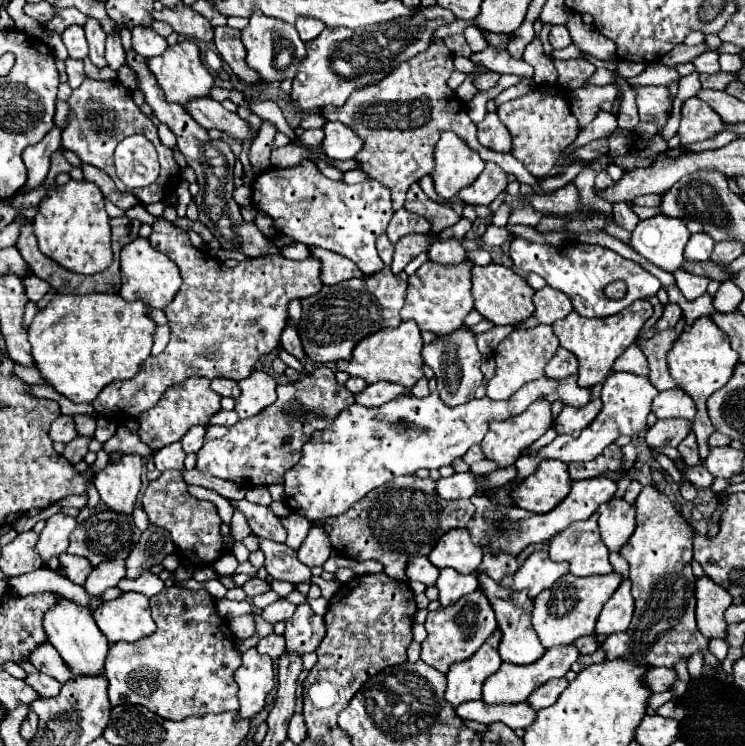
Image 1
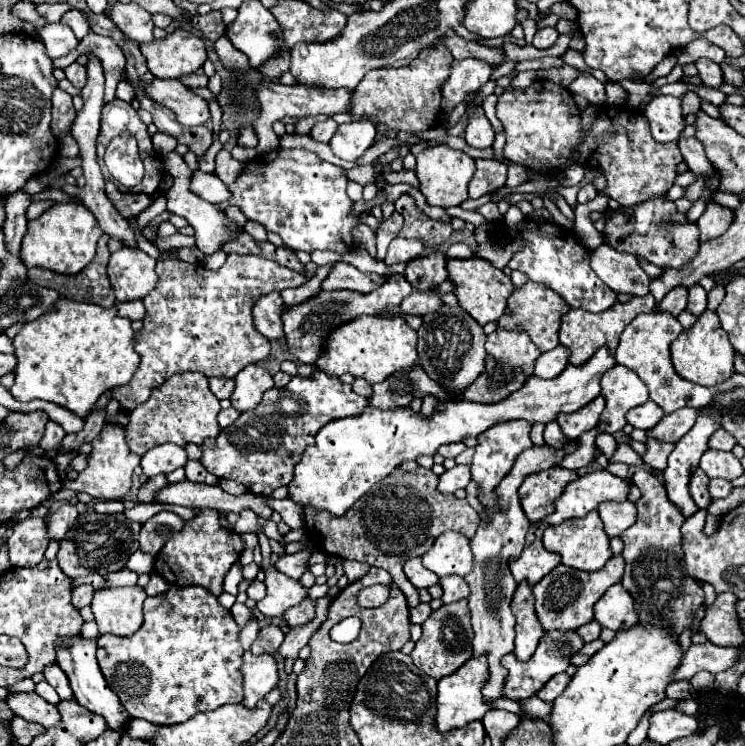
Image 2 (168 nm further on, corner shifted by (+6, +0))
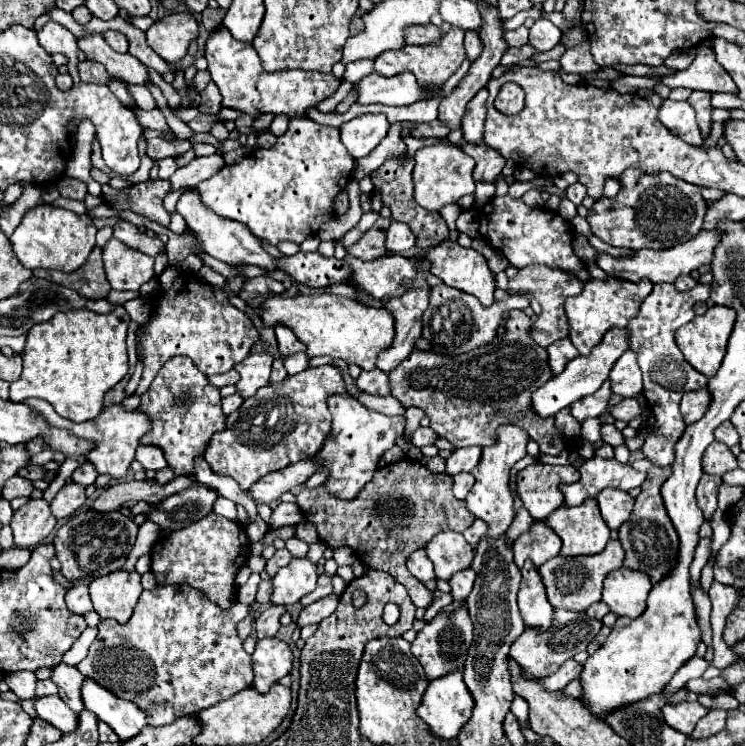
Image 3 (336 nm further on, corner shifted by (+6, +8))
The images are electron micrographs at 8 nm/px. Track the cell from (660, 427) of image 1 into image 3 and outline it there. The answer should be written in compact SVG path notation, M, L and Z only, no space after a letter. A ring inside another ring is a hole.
M707 388L685 394L683 400L681 400L681 416L683 416L685 424L693 424L695 420L699 420L705 414L707 406L709 406L709 392L707 392Z

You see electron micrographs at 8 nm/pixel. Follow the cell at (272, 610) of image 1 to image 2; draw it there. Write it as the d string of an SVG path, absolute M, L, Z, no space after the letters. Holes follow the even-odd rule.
M261 548L261 554L263 554L261 570L265 572L267 596L261 602L257 602L257 608L261 610L263 616L269 616L269 618L283 616L285 610L289 610L291 606L307 598L309 588L305 588L299 580L293 580L275 570L275 566L271 564L271 554L273 554L271 548Z

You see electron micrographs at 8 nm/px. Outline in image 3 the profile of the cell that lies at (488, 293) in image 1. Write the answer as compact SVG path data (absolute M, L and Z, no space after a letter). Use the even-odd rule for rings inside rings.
M445 240L439 246L431 248L425 256L431 262L431 274L439 276L447 286L453 286L461 292L467 292L475 296L483 306L491 306L495 302L493 292L495 292L495 274L491 272L487 260L483 254L479 254L473 248L461 248L457 242Z

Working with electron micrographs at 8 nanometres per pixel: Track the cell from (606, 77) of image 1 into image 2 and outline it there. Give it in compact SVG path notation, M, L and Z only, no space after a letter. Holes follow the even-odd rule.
M589 72L581 74L571 86L569 90L573 94L579 94L583 96L591 106L601 106L605 102L605 88L603 88L603 82L599 82L597 78L593 78Z

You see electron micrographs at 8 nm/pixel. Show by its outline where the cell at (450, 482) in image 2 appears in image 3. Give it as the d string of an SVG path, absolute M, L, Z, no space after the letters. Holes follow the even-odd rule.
M477 446L453 450L453 454L447 458L445 472L449 476L461 474L461 472L471 472L475 468L475 464L479 462L479 458L481 458L481 448L477 448Z

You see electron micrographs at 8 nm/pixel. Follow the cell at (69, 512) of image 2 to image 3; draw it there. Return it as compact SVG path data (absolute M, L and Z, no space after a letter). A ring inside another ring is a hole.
M67 484L59 490L59 494L55 496L55 500L51 502L51 514L61 520L67 518L71 514L75 514L83 504L85 504L87 496L85 496L85 488L81 484Z

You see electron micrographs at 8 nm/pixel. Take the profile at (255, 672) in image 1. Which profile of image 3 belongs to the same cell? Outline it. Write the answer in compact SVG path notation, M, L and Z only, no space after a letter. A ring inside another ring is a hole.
M277 638L259 640L251 656L251 662L255 672L253 688L265 694L271 688L271 684L275 684L279 678L289 674L293 664L293 652L285 642Z

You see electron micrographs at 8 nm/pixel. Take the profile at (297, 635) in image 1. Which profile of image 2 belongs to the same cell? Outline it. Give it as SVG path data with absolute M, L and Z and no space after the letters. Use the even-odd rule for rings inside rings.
M313 598L303 600L301 604L289 608L289 612L283 614L283 618L287 620L287 624L289 624L291 628L307 624L309 620L313 620L313 616L315 616L315 600L313 600Z

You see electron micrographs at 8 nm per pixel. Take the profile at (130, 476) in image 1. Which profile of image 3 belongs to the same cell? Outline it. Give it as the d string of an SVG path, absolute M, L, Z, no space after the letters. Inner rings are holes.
M25 400L23 404L29 404L31 408L37 408L37 412L43 412L45 420L51 422L55 428L65 428L65 430L73 432L75 436L93 442L95 448L91 448L87 452L87 460L95 466L97 474L109 474L111 478L123 478L127 474L131 462L135 460L135 452L139 448L139 440L149 430L149 418L143 412L139 412L139 410L127 412L119 404L103 408L103 412L97 418L81 422L81 424L57 416L57 412L53 412L53 406L49 402L45 402L45 400Z

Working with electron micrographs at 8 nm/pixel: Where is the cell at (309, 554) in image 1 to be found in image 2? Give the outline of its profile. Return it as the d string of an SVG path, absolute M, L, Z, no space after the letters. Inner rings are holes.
M303 550L303 552L297 552L297 554L283 554L277 562L275 562L275 568L283 574L287 574L289 578L293 580L299 580L301 574L307 570L307 560L309 560L311 552L309 550Z

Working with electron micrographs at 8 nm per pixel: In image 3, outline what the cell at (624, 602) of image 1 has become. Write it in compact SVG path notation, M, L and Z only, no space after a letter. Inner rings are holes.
M619 568L605 578L603 602L617 616L637 618L645 610L645 600L651 590L649 576L645 572L635 572Z

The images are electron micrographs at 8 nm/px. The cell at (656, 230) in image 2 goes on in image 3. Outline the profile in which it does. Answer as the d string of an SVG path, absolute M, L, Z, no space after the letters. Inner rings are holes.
M629 168L623 176L621 176L621 190L615 198L601 198L593 204L593 208L589 210L587 222L591 224L591 232L601 238L603 242L611 244L611 246L621 246L621 248L633 248L633 250L643 250L643 248L653 248L653 250L661 250L661 248L673 248L675 242L685 242L689 238L693 238L691 234L699 234L701 224L703 224L703 216L705 216L705 208L707 202L701 198L701 186L683 182L675 176L671 176L669 172L659 172L659 174L643 174L639 170Z

